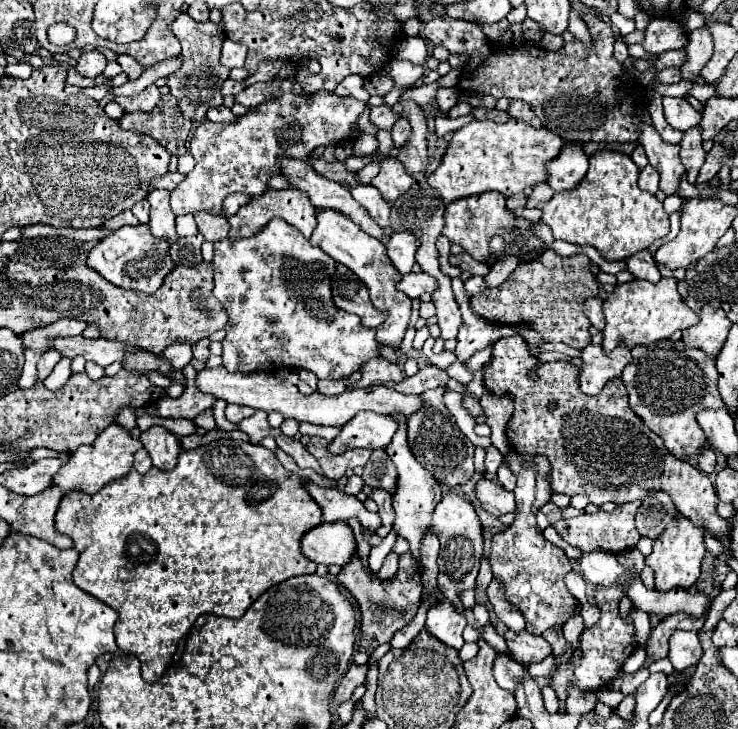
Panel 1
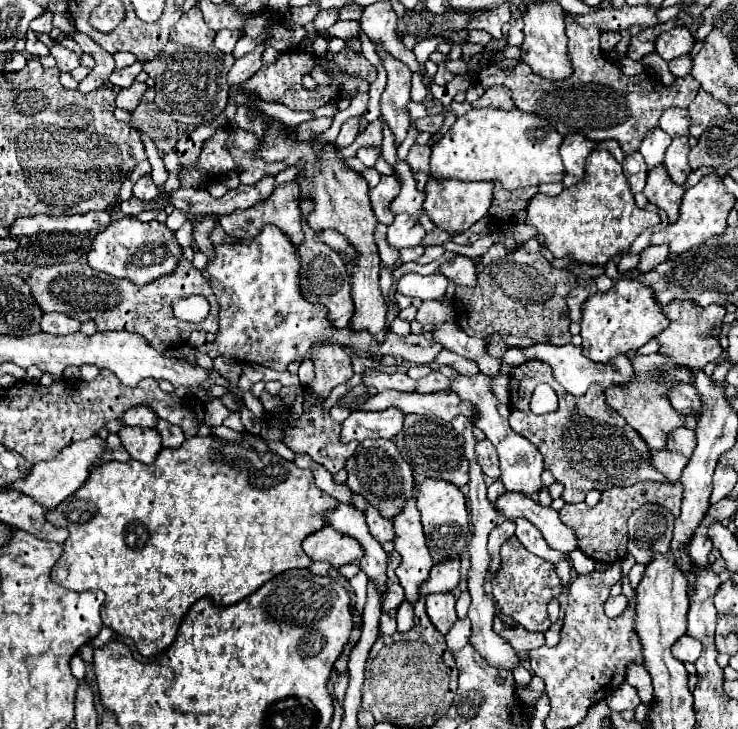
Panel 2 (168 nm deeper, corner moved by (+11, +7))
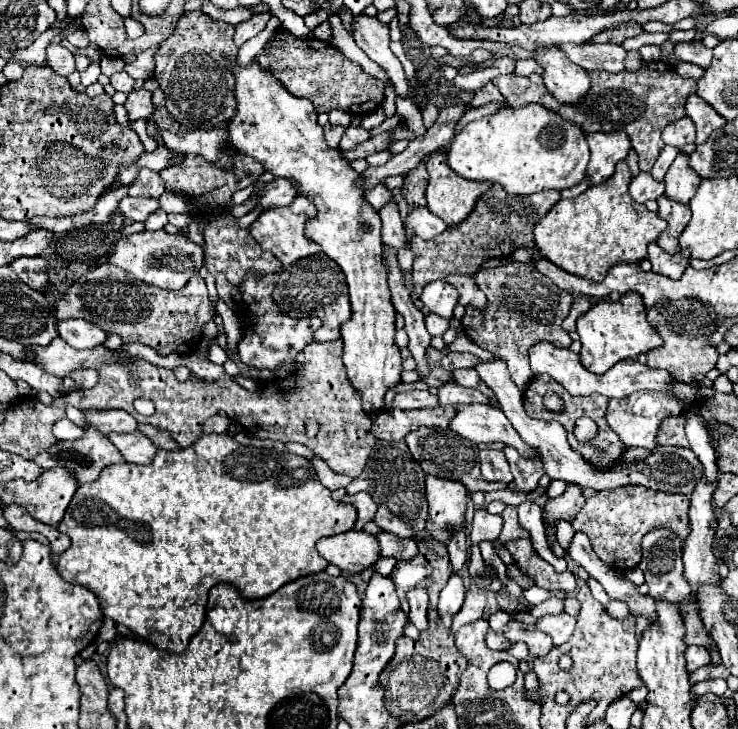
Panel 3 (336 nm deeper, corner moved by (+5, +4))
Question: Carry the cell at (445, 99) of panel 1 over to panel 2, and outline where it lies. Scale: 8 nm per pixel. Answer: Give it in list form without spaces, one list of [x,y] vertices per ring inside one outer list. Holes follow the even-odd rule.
[[[378,1],[364,7],[362,17],[360,17],[362,31],[368,35],[370,41],[380,43],[392,57],[412,67],[412,71],[418,71],[424,75],[426,69],[416,61],[414,53],[404,47],[402,37],[398,37],[396,23],[398,23],[398,15],[394,13],[390,1]]]

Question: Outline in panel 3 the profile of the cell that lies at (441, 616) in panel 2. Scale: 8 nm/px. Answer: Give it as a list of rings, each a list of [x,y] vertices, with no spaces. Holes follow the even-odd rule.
[[[452,574],[444,590],[440,592],[440,600],[438,600],[438,614],[446,628],[450,628],[452,616],[462,608],[464,594],[466,594],[466,588],[462,584],[462,578],[458,574]]]

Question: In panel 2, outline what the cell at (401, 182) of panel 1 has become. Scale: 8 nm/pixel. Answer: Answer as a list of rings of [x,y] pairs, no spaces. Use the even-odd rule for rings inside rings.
[[[384,175],[380,183],[374,189],[370,189],[372,209],[380,223],[390,225],[394,221],[394,213],[390,211],[390,201],[398,195],[398,191],[400,191],[400,181],[394,175]]]

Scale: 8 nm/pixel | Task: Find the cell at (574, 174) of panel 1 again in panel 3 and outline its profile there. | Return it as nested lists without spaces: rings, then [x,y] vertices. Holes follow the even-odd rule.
[[[596,132],[586,136],[590,144],[590,162],[586,174],[592,184],[600,184],[614,174],[614,166],[630,152],[630,140],[624,132]]]

